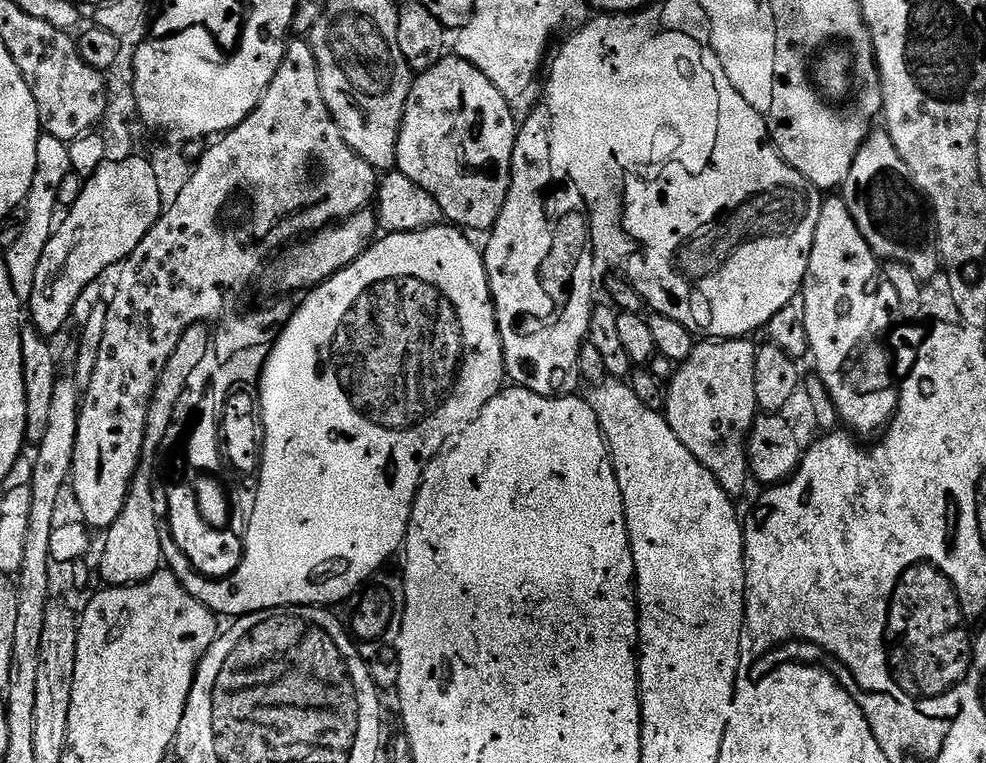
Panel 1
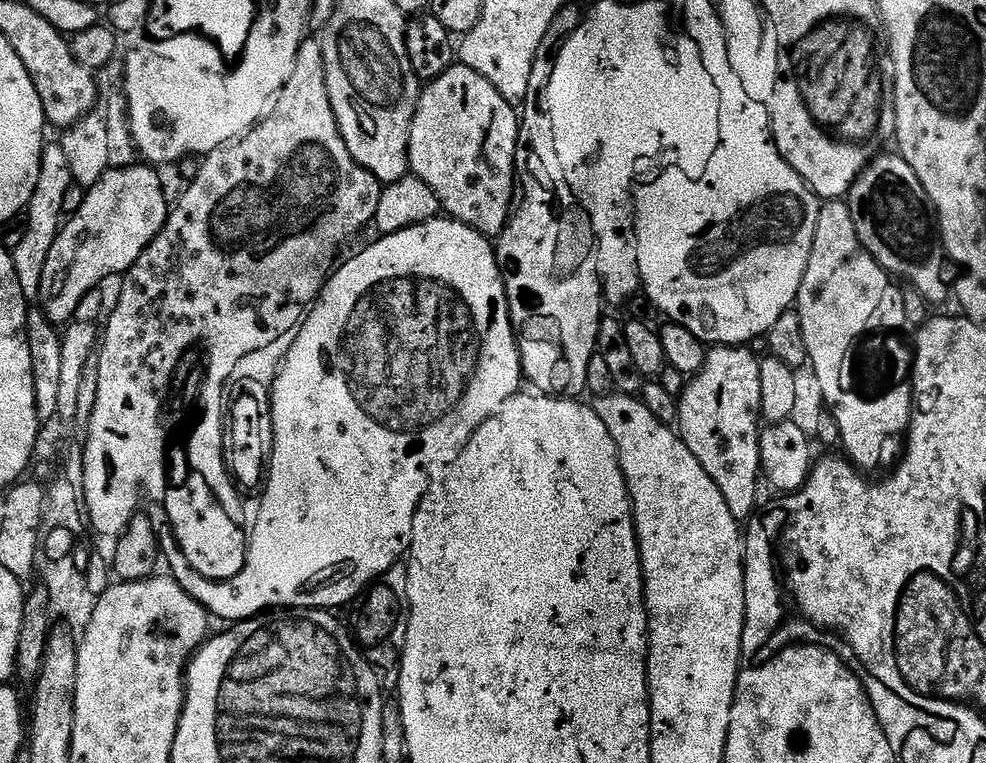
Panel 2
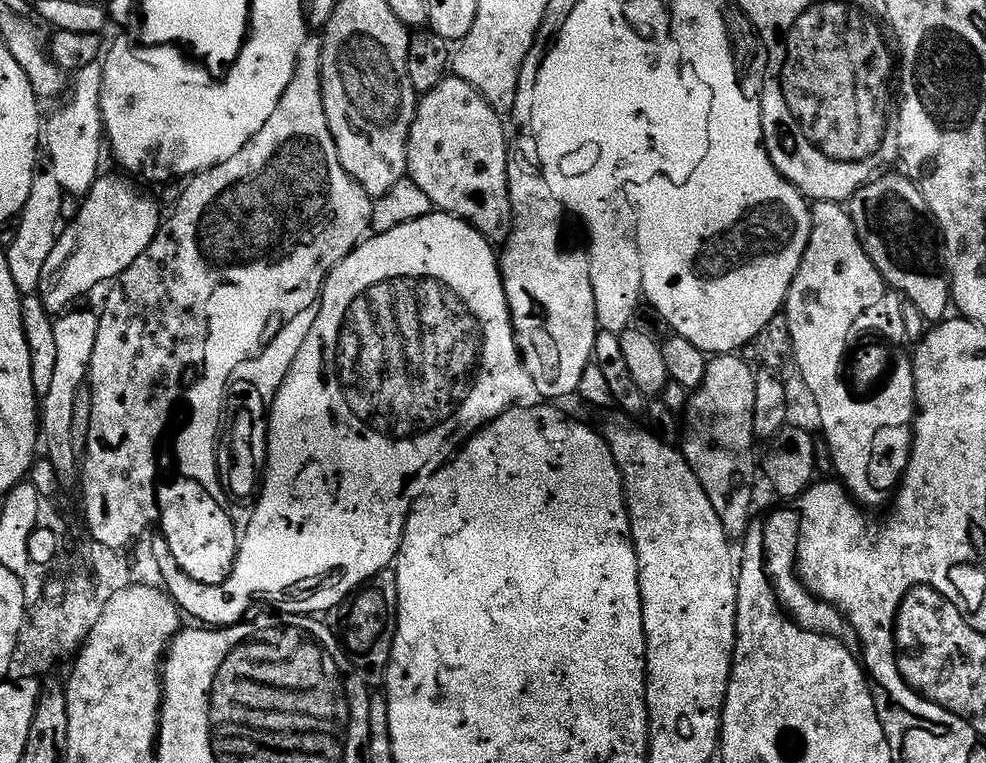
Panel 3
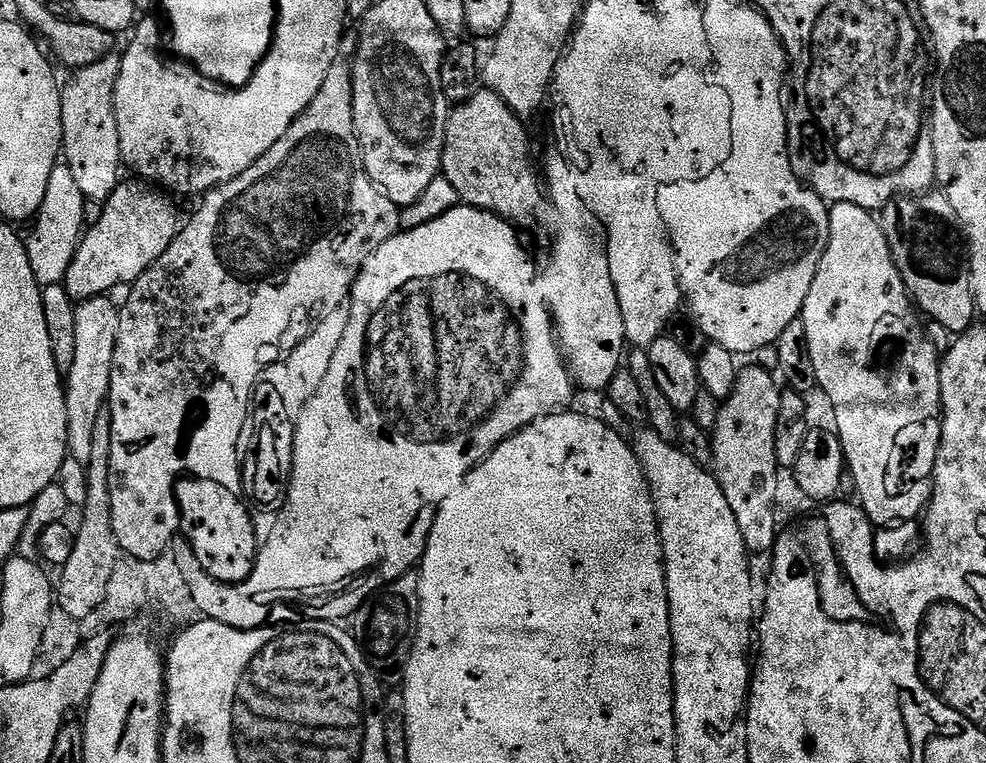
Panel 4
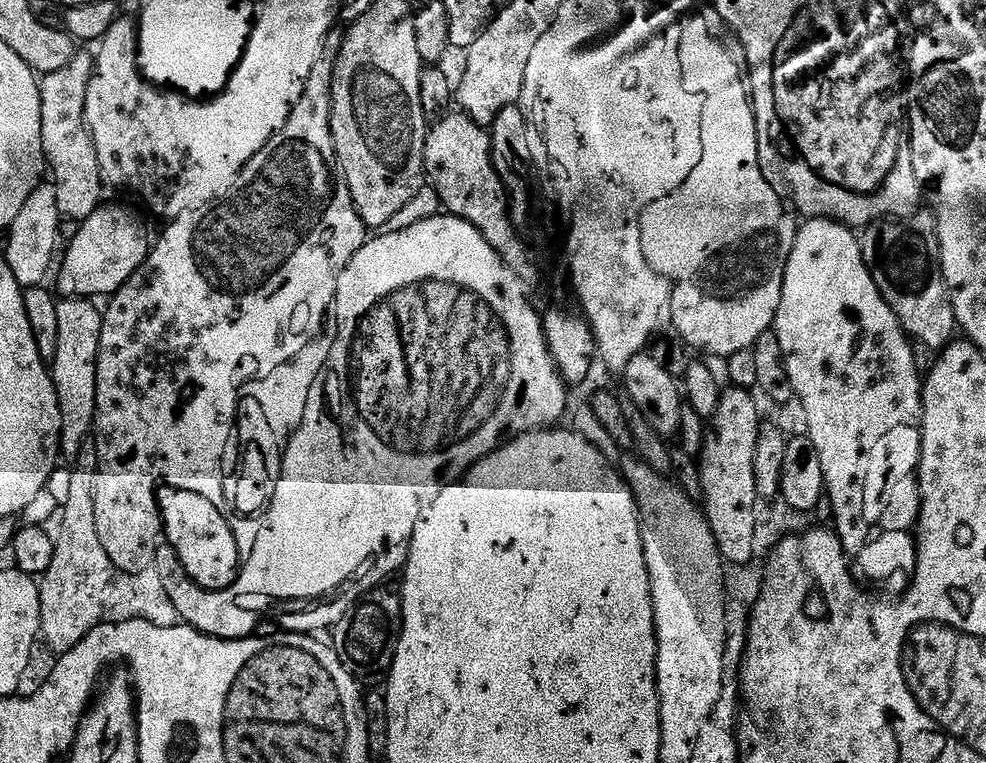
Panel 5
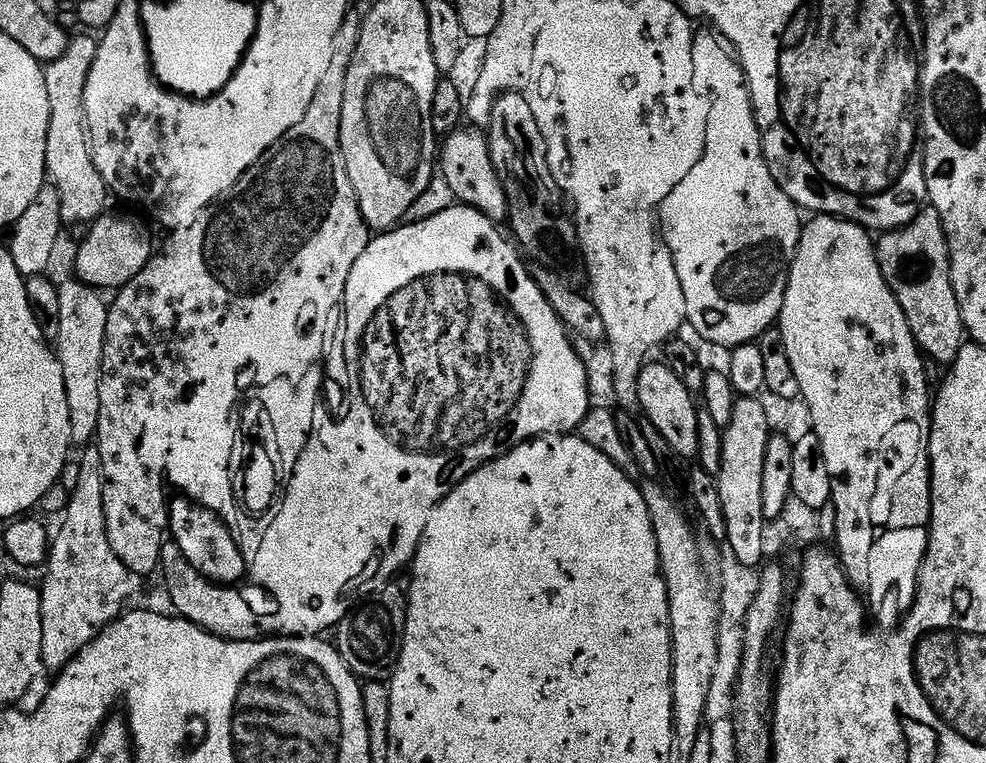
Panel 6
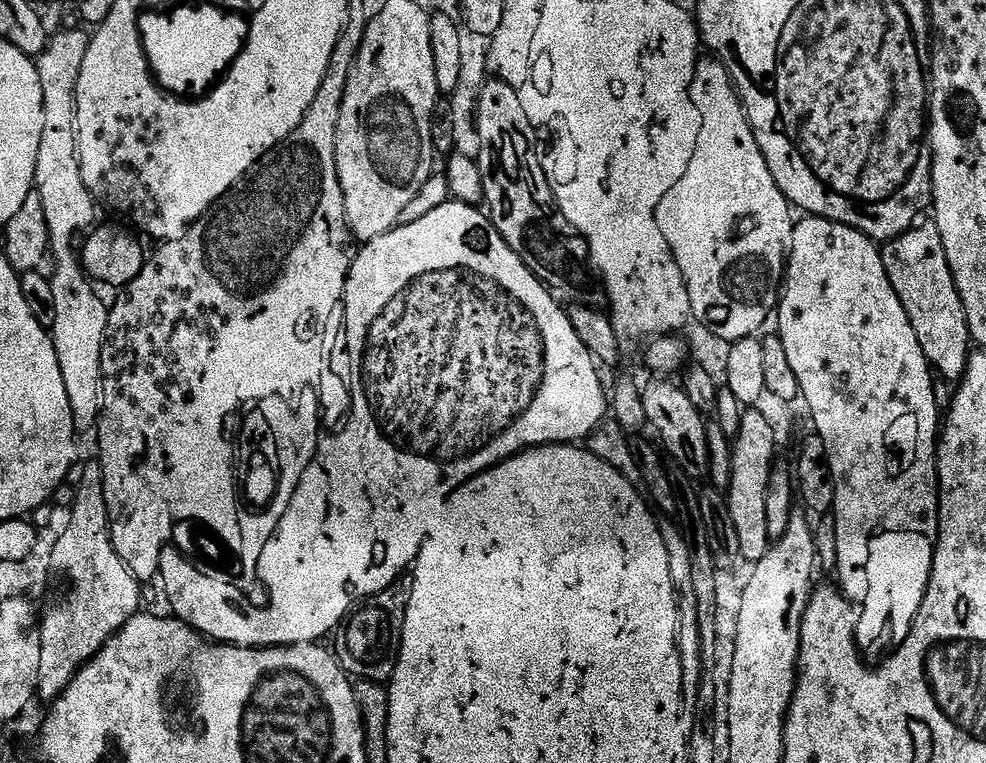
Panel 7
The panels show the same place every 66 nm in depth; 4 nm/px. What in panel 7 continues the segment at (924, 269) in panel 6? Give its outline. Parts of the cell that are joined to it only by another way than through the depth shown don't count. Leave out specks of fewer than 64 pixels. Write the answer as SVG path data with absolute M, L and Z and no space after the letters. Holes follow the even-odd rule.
M928 222L921 228L920 226L921 224L911 227L895 240L889 240L883 245L882 255L886 274L890 278L890 286L894 286L894 294L898 294L910 322L915 325L914 334L918 334L918 342L922 350L927 350L933 369L959 381L968 368L970 355L970 347L968 348L970 331L968 319L964 313L964 303L956 289L952 268L948 264L946 250L942 246L942 234L938 234L938 226L935 222Z

